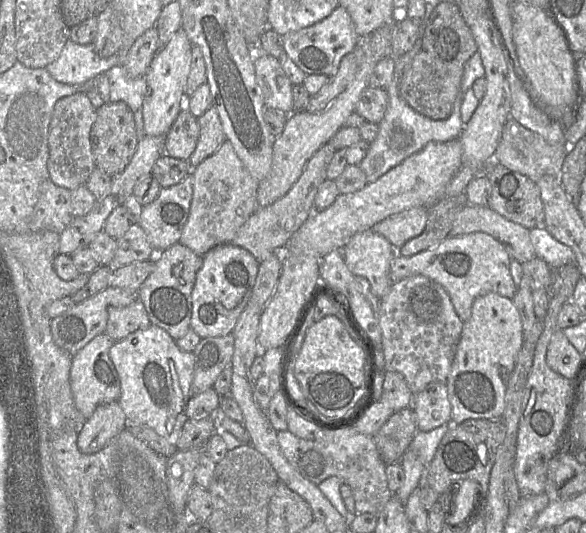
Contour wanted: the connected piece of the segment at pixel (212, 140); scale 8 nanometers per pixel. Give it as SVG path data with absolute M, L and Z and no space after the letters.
M210 106L205 113L197 117L199 125L199 139L195 151L189 159L191 167L198 166L209 156L216 153L226 140L218 111Z

